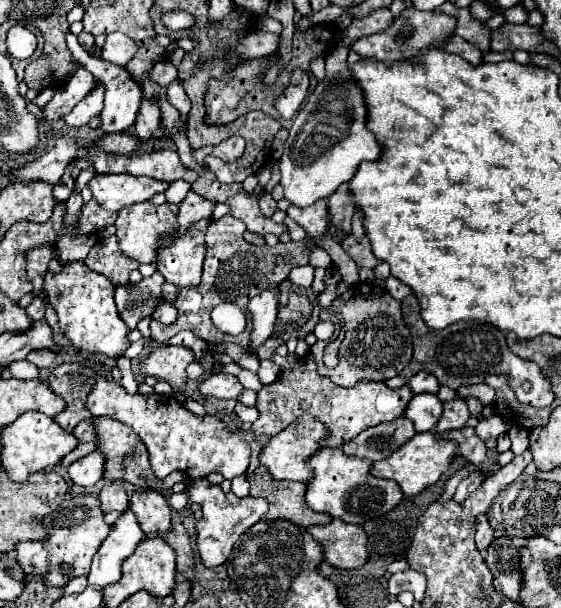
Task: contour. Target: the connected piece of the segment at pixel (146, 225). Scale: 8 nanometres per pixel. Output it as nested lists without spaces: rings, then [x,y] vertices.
[[[150,200],[122,208],[114,222],[118,248],[138,260],[156,262],[158,234],[176,228],[176,218],[166,204],[154,206]]]

